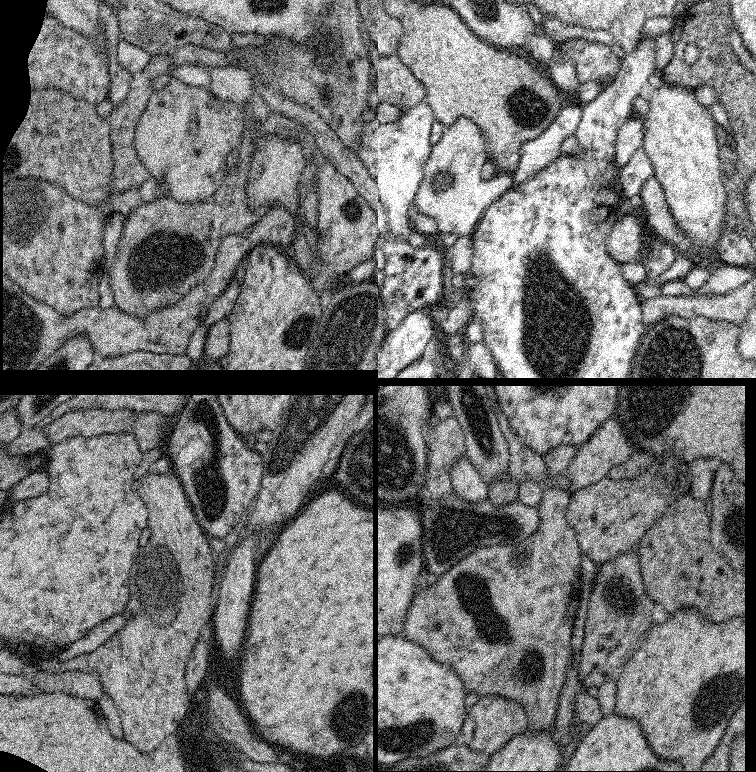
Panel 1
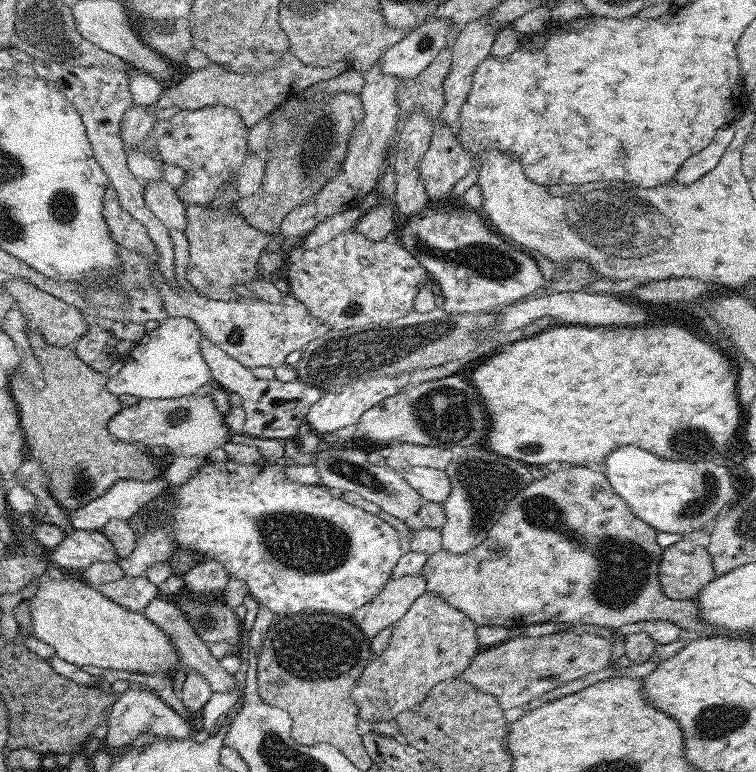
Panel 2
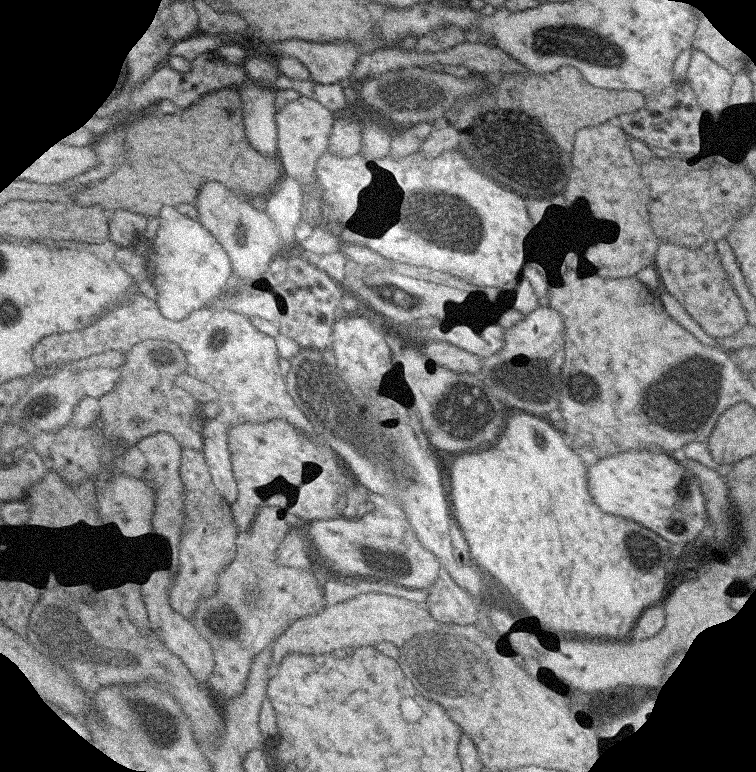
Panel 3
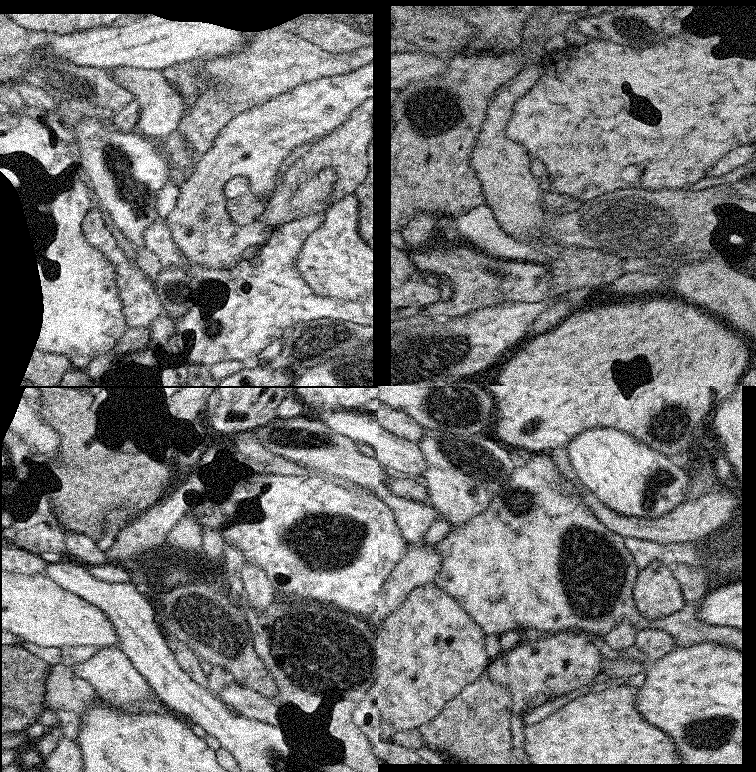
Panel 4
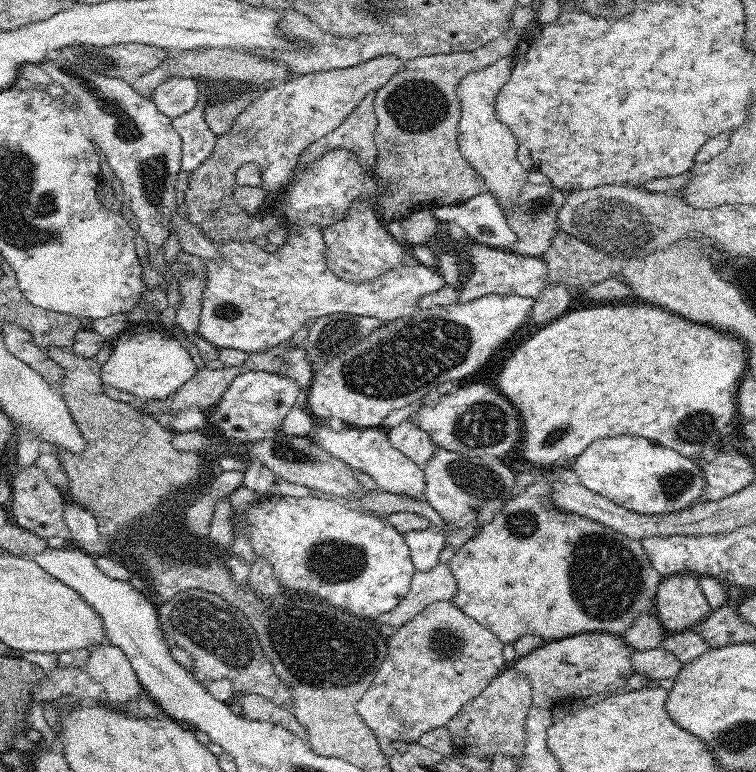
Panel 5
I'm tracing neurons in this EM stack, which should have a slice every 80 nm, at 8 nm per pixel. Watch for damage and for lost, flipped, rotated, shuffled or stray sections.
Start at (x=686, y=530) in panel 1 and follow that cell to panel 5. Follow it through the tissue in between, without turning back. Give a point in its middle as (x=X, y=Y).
(x=495, y=724)

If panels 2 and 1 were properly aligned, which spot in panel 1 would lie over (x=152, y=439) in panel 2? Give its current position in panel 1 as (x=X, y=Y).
(x=473, y=167)

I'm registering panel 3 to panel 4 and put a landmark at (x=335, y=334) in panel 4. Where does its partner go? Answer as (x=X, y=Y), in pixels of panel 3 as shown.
(x=323, y=411)

